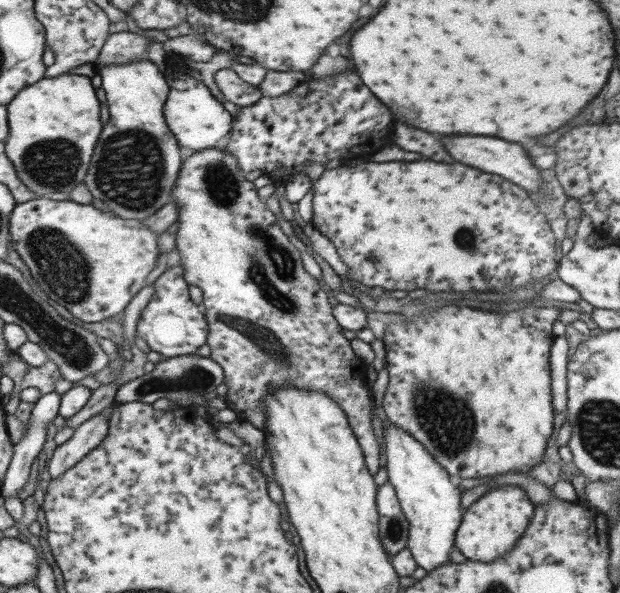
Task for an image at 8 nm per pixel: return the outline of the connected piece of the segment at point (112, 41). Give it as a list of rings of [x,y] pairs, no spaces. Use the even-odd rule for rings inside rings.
[[[122,31],[109,34],[96,65],[108,66],[108,64],[121,64],[124,62],[136,62],[136,60],[146,60],[148,56],[148,46],[151,40],[137,33]]]

